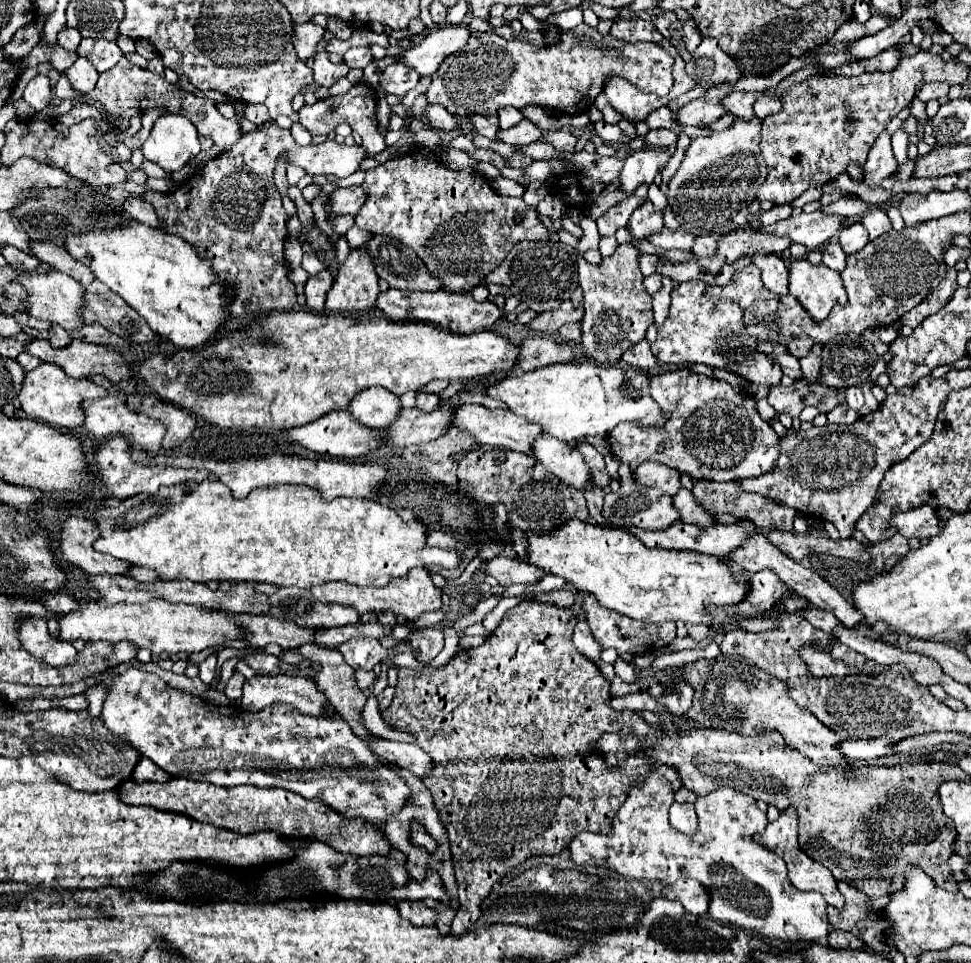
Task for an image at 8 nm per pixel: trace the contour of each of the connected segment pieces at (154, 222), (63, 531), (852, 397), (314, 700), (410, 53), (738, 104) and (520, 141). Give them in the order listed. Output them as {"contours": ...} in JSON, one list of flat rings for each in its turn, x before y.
{"contours":[[[127,197,123,203,123,211,127,211,133,219,137,219,139,223,147,223,149,227,159,227,161,221,157,219,151,203,137,199,137,197]],[[69,517,59,523,59,553,61,557,75,565,81,567,89,575,97,573,109,573,109,575,121,575,125,573,131,565,103,553,95,553,93,541,99,537,97,527,79,517]],[[849,387,847,389,847,405,851,409,857,409,857,411,863,407,863,391,861,391,861,387]],[[255,675,245,679,243,709,261,711,271,703,287,703,305,715,321,715,327,699,317,691,313,679,299,675]],[[447,25,433,29,429,35,421,39,419,45,395,57,395,61,413,67,421,77,429,77,437,71,437,67,447,55,457,53,467,43,469,35,471,31,463,25]],[[733,91,731,95,727,95,727,97,721,101,721,105,723,105,729,113,733,113,737,119,745,119,745,117,749,117,749,113,753,113,753,103,755,103,759,97,763,97,763,95,765,95,765,91,763,91,763,93]],[[523,119,519,125,515,125,507,131,499,131,497,137,511,145,529,145,541,137,541,131,537,129,535,123,531,123,529,119]]]}

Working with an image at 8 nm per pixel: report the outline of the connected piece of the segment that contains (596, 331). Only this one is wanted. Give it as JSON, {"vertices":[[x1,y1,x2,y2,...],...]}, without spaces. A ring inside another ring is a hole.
{"vertices":[[623,243,615,249,613,255,603,257,599,265,591,265,579,257,579,285,585,295,585,315,581,319,581,347,587,359,593,359,601,365,615,365,619,363,623,351,639,343,645,337,649,325,653,325,653,309,651,309,651,295,643,287,643,273,639,269,639,249,631,243]]}

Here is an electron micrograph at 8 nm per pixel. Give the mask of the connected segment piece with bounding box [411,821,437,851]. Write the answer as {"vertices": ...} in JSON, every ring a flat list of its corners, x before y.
{"vertices":[[411,823,411,841,419,847,425,847,427,851,435,851,435,839,431,835,427,835,427,831,419,825,419,823]]}

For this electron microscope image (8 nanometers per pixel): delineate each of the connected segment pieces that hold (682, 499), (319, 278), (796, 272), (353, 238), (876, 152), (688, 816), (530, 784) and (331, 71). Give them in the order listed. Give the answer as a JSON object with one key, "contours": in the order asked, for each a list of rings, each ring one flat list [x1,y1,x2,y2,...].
{"contours":[[[685,487,679,489,679,493,673,497,675,509,681,515,683,523,691,523,697,527,711,527,713,525,713,515,707,513,701,505,697,505,697,501,693,499,693,493]],[[321,271,319,275,309,277,305,285,305,297,307,297,307,307,313,311,321,311,325,305,325,295,333,285,333,277,329,271]],[[807,259,791,263,789,293,799,299,815,323,825,321,837,303,847,303,841,275,825,265,811,265]],[[351,227,349,231,347,231,347,241,349,241,349,247,351,249,357,249,357,247,361,247,361,245,365,245,369,239,371,239,371,233,367,233,367,231,363,231,363,229,359,229,359,227]],[[883,133,869,151,867,163,863,165,863,183,867,187,879,187,881,181,897,169,897,159,891,151,891,135]],[[673,803,669,809,669,821,673,827,677,827,677,831,685,835,695,835,695,829,699,825,693,803]],[[535,599,521,601,517,607,513,607,505,613,501,625,483,641,483,645,457,653,447,665,437,667,437,669,435,667,423,667,423,669,399,667,397,693,395,693,395,699,389,705,389,709,383,711,383,719,393,729,413,735,417,745,433,759,433,771,429,771,429,775,423,777,423,783,431,791,433,803,439,811,439,817,441,817,443,825,447,827,451,853,453,853,453,867,455,867,455,877,457,877,457,885,459,885,459,903,461,903,461,909,457,911,457,915,451,923,453,935,461,935,461,933,473,929,475,921,481,917,481,901,489,895,491,887,499,879,503,879,513,867,525,863,533,855,559,855,571,843,571,839,581,831,591,831,591,833,611,831,611,819,615,817,615,811,623,805,629,789,635,785,635,781,643,779,653,767,653,763,643,761,639,757,629,757,619,767,607,767,605,761,599,757,599,753,593,749,593,743,605,731,635,731,639,735,639,739,643,739,643,741,651,739,651,743,653,743,655,735,653,735,653,727,647,725,639,715,635,715,631,711,615,711,609,705,609,699,611,699,609,685,611,683,601,675,599,667,589,657,581,655,575,649,575,645,571,643,575,623,577,623,577,617,563,607,541,603]],[[319,51,315,55,315,63,313,63,313,73,315,73,315,83,323,85,323,87,331,87,339,77,347,75,349,67,345,61,341,63,331,63,329,61,329,53,327,51]]]}

